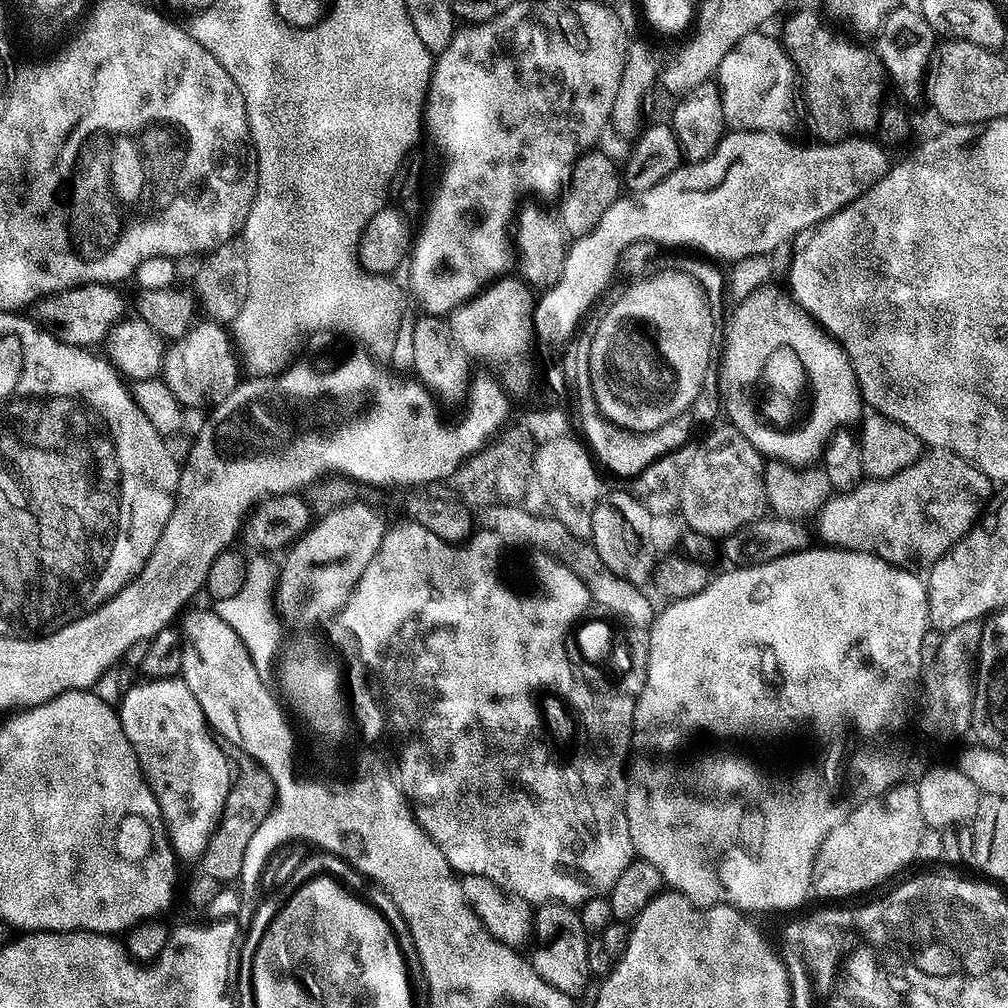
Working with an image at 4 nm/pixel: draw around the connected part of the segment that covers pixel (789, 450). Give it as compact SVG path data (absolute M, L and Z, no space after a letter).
M772 287L754 290L754 294L739 301L727 317L728 329L722 332L724 344L719 363L722 408L732 419L729 420L731 427L741 432L761 456L808 466L823 457L824 447L835 432L847 429L861 419L860 384L844 347L785 289L783 292Z

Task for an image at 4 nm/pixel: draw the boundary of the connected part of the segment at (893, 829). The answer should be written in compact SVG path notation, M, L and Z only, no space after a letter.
M897 782L881 796L872 796L858 806L822 842L814 858L812 892L825 896L825 901L840 902L843 896L856 896L879 886L883 880L913 863L918 854L918 842L926 830L922 810L918 806L915 783Z

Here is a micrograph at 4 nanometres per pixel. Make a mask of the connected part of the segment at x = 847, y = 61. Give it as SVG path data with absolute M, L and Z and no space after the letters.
M796 10L782 24L782 43L802 73L802 104L808 107L812 128L819 139L835 142L877 131L884 103L886 73L875 51L855 48L820 25L819 11Z

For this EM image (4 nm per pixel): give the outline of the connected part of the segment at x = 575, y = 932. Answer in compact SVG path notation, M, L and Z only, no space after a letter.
M541 904L534 912L534 945L537 952L530 956L533 970L554 990L573 998L588 988L592 976L588 961L588 931L582 926L582 918L575 907L566 904Z

